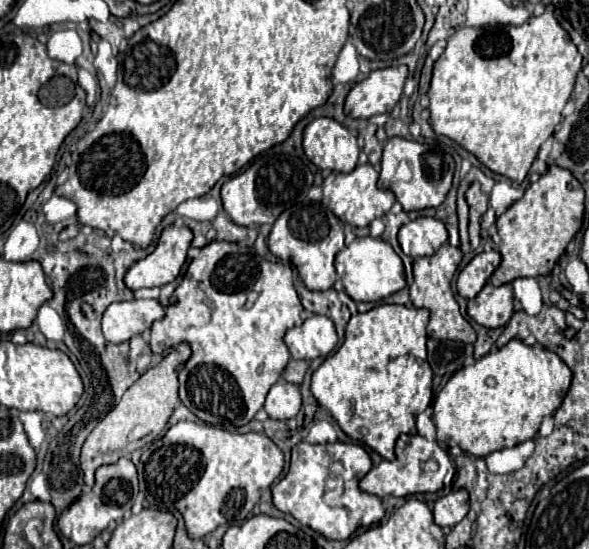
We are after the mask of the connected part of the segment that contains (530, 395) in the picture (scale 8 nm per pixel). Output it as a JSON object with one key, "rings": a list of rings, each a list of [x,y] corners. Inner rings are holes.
{"rings":[[[511,340],[497,352],[491,352],[477,360],[473,366],[465,366],[451,376],[443,390],[435,396],[433,404],[433,422],[437,428],[437,442],[443,446],[459,446],[463,452],[485,458],[487,454],[503,448],[517,446],[525,440],[537,436],[539,426],[545,416],[551,416],[563,402],[571,386],[569,366],[547,348],[533,348],[521,340]]]}

